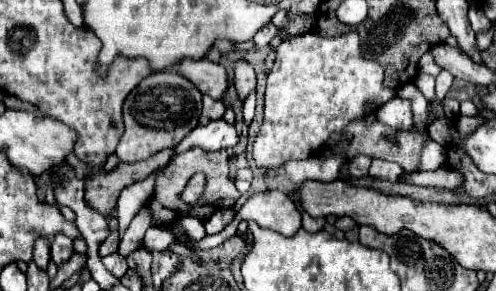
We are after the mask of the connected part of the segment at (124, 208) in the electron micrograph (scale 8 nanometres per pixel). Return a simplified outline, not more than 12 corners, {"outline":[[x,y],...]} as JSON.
{"outline":[[157,172],[123,190],[117,216],[119,241],[129,222],[153,196]]}

